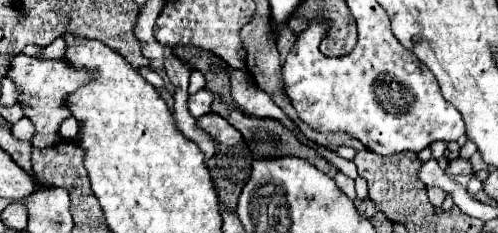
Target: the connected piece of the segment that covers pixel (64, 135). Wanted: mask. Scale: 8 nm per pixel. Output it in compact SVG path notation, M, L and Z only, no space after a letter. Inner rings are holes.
M76 118L64 120L60 126L60 138L72 142L72 140L76 140L76 136L78 136L78 120Z

